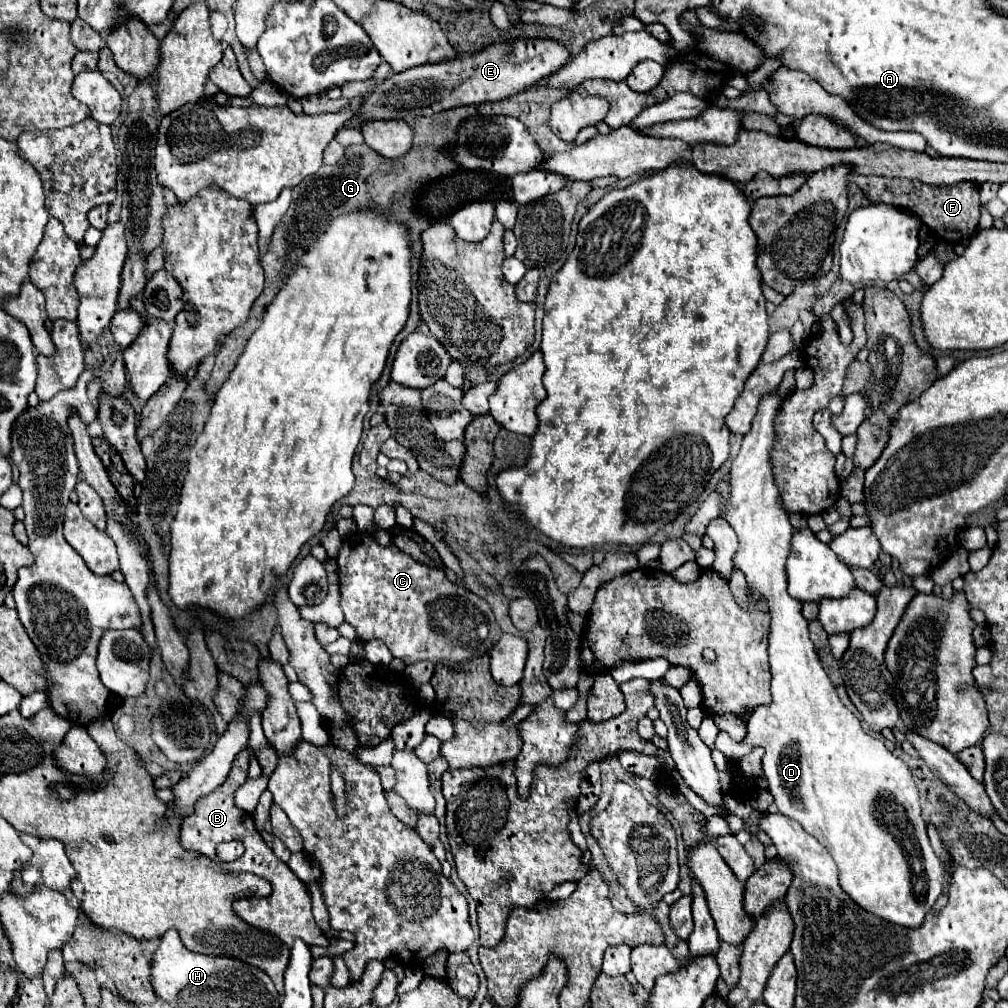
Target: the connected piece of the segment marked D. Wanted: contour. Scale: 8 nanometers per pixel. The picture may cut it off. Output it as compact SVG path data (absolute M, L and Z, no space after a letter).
M771 393L761 399L759 411L753 419L751 431L743 437L741 451L733 459L729 473L729 503L721 513L739 537L739 549L733 555L733 567L739 569L751 587L755 601L765 601L771 615L769 631L769 663L773 673L771 703L757 707L747 721L747 734L743 742L733 741L720 731L715 747L729 758L741 758L756 747L765 748L763 769L769 781L769 791L775 797L779 813L797 821L809 835L813 835L835 859L839 867L839 883L843 891L859 903L865 911L901 927L919 927L931 911L937 897L943 893L945 871L939 857L933 853L925 821L919 809L917 785L905 761L895 757L883 741L871 737L859 725L859 719L841 703L827 671L821 665L817 649L809 639L809 621L801 615L803 603L793 599L787 591L785 559L791 547L793 527L785 509L777 503L779 491L775 487L773 471L769 465L769 451L775 441L773 419L781 405L781 397Z

